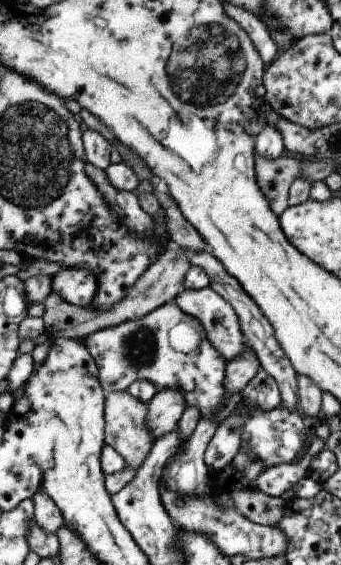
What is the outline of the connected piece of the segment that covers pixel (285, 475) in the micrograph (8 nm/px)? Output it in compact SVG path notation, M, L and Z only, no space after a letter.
M315 436L303 454L304 457L300 457L298 461L264 469L264 473L256 477L256 490L266 493L269 497L280 498L284 491L296 484L296 481L306 477L308 465L324 445L325 443Z

